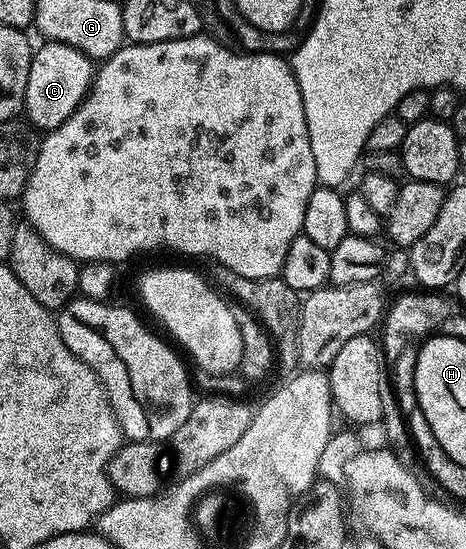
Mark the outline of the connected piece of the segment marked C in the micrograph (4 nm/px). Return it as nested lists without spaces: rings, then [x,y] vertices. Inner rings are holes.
[[[45,41],[40,45],[35,47],[30,64],[24,114],[37,131],[47,132],[61,126],[84,103],[84,98],[92,88],[94,62],[78,52],[78,48],[70,48],[61,42]]]

